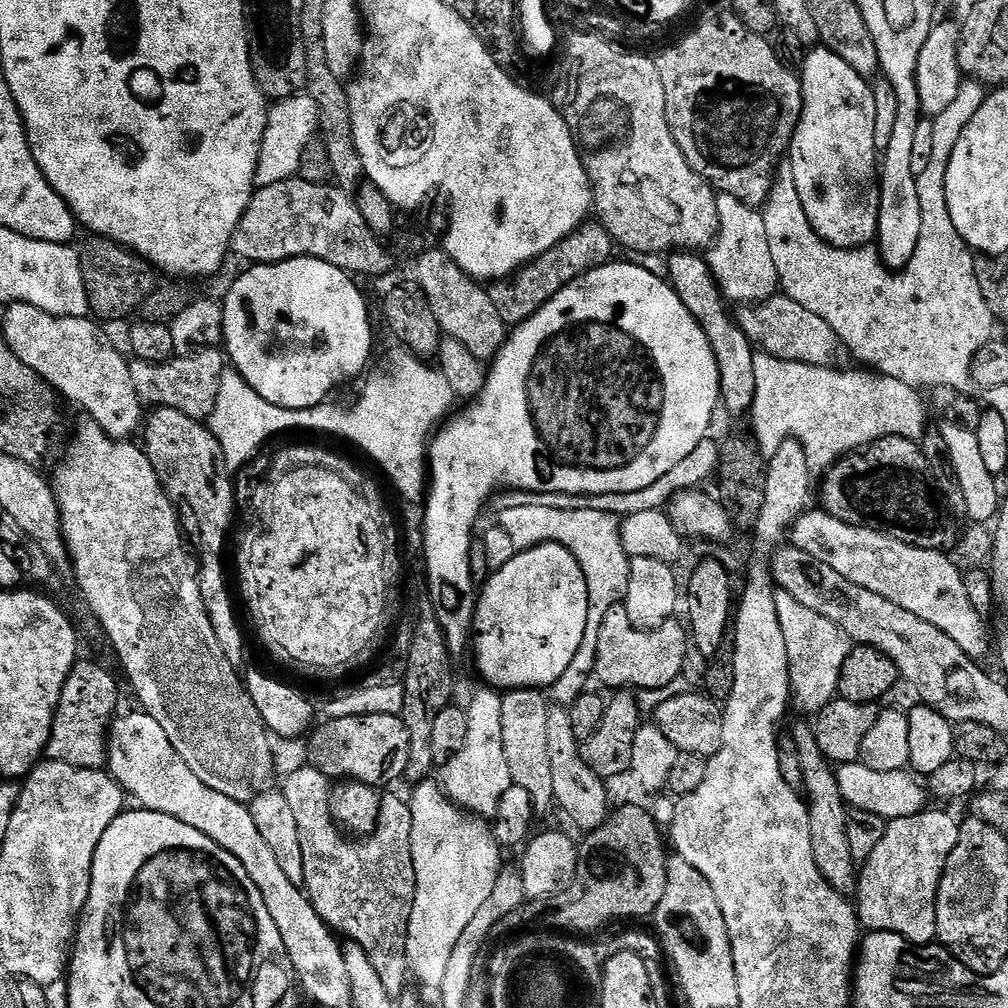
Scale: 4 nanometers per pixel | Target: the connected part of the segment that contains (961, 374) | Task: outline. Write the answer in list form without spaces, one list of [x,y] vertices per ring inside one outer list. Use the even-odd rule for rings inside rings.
[[[965,79],[958,90],[958,98],[954,98],[954,102],[950,102],[950,106],[946,106],[946,110],[942,110],[942,114],[938,114],[932,120],[934,143],[932,149],[930,149],[930,163],[927,164],[925,172],[916,178],[918,202],[922,202],[922,234],[918,238],[918,250],[914,250],[914,258],[910,258],[908,265],[897,272],[885,268],[880,260],[879,251],[875,247],[834,248],[813,230],[806,218],[806,214],[802,210],[802,198],[798,198],[798,190],[794,186],[794,170],[791,163],[781,163],[780,167],[776,169],[776,175],[772,181],[772,189],[768,195],[768,200],[762,206],[764,221],[766,222],[766,238],[770,238],[770,255],[774,258],[774,267],[778,269],[778,278],[780,279],[780,288],[783,295],[794,298],[794,302],[798,302],[801,306],[806,306],[806,310],[812,311],[813,314],[818,314],[818,318],[826,318],[826,322],[830,322],[830,330],[834,330],[834,334],[838,334],[838,338],[850,353],[851,359],[853,356],[854,359],[861,360],[864,363],[861,365],[865,369],[878,372],[882,376],[898,379],[899,382],[904,382],[906,385],[917,390],[925,390],[924,388],[948,388],[952,390],[950,392],[969,391],[972,386],[972,362],[974,354],[988,340],[993,339],[995,333],[993,332],[994,326],[996,327],[995,316],[990,308],[986,306],[986,302],[982,298],[982,290],[979,289],[977,275],[974,274],[975,255],[962,236],[958,234],[958,230],[955,229],[954,221],[950,219],[950,206],[946,206],[946,170],[950,166],[950,158],[954,154],[954,146],[958,146],[958,138],[962,138],[962,134],[966,130],[966,126],[974,118],[974,114],[978,114],[985,95],[985,85],[981,84],[978,80]]]

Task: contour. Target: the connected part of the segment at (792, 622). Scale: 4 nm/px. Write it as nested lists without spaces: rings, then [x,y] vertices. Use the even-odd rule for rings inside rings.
[[[777,591],[776,609],[778,623],[782,626],[783,636],[786,637],[788,677],[792,679],[795,707],[797,704],[804,712],[818,713],[831,700],[837,699],[842,666],[846,666],[846,658],[854,647],[853,642],[841,628],[830,622],[830,618],[822,618],[822,614],[806,610],[806,606],[802,606],[802,602],[794,602],[790,594]]]

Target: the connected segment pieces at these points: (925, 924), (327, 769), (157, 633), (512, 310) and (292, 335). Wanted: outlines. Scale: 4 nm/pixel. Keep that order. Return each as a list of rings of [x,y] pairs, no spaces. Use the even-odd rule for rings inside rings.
[[[925,810],[910,818],[887,821],[882,842],[878,842],[874,854],[858,872],[858,883],[854,897],[854,907],[860,917],[861,925],[868,932],[893,932],[902,934],[915,944],[930,944],[936,940],[936,899],[938,886],[944,873],[950,850],[958,846],[960,824],[948,812]]]
[[[366,714],[338,718],[324,722],[316,730],[307,737],[307,763],[329,781],[381,786],[404,776],[410,762],[410,730],[406,730],[403,715]]]
[[[85,419],[85,424],[80,424],[76,428],[76,437],[72,440],[72,449],[69,450],[68,457],[57,466],[56,473],[50,476],[58,510],[61,512],[65,546],[68,547],[68,555],[71,557],[71,575],[76,576],[76,584],[80,587],[81,594],[96,615],[97,622],[104,627],[104,632],[108,635],[108,640],[112,643],[112,648],[116,651],[116,656],[120,659],[137,698],[140,699],[139,707],[152,716],[154,722],[162,726],[162,730],[166,730],[170,746],[174,746],[174,750],[182,754],[182,762],[186,762],[186,766],[190,766],[190,770],[194,770],[194,774],[198,774],[198,778],[202,778],[202,782],[206,782],[210,790],[218,790],[218,794],[226,794],[226,798],[234,798],[240,804],[248,804],[259,792],[269,787],[271,781],[268,780],[272,776],[272,744],[268,741],[270,732],[265,727],[263,718],[259,716],[258,707],[254,706],[241,673],[236,673],[239,672],[237,665],[230,663],[226,654],[222,654],[222,646],[218,646],[218,638],[214,638],[214,626],[210,626],[210,618],[202,602],[198,564],[186,543],[186,536],[182,531],[176,508],[172,505],[172,499],[164,493],[164,487],[160,485],[158,474],[143,447],[139,443],[132,443],[136,442],[113,440],[92,419]]]
[[[585,222],[566,238],[562,238],[558,246],[546,250],[546,254],[534,258],[517,272],[512,273],[508,279],[495,281],[488,288],[488,293],[504,325],[515,326],[526,322],[570,282],[585,276],[591,268],[601,268],[609,263],[613,259],[612,248],[614,249],[612,235],[606,231],[603,224]]]
[[[299,256],[293,260],[284,260],[281,264],[257,264],[247,269],[232,284],[228,297],[222,300],[224,309],[224,338],[223,347],[226,349],[227,359],[231,367],[235,368],[243,380],[258,393],[266,402],[270,402],[279,408],[313,408],[316,404],[323,404],[328,396],[339,384],[352,380],[368,364],[372,356],[372,324],[368,321],[368,304],[360,293],[360,288],[355,284],[347,272],[343,272],[338,266],[330,266],[330,262],[315,260],[309,256]]]

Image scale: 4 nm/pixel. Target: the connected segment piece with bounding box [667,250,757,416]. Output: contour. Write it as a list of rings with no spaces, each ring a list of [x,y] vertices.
[[[677,250],[667,257],[667,281],[672,289],[682,298],[682,306],[690,310],[694,322],[702,326],[702,334],[706,334],[706,342],[710,342],[710,350],[714,350],[714,362],[718,362],[718,378],[720,379],[720,404],[732,416],[751,413],[754,402],[754,358],[757,349],[748,341],[746,334],[734,319],[724,293],[716,285],[712,272],[708,269],[707,259],[692,250]]]

